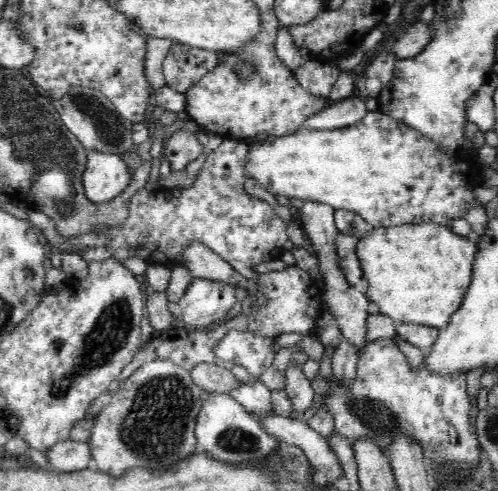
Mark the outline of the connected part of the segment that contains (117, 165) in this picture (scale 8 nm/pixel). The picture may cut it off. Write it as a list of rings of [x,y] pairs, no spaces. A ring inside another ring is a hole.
[[[90,152],[84,174],[86,198],[94,204],[104,204],[122,196],[132,182],[128,164],[118,154]]]

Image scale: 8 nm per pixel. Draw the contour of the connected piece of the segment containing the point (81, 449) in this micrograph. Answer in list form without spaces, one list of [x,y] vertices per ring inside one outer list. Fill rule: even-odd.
[[[64,440],[52,446],[48,452],[48,462],[52,470],[58,472],[82,472],[88,470],[88,462],[94,458],[92,456],[92,446],[76,440]]]

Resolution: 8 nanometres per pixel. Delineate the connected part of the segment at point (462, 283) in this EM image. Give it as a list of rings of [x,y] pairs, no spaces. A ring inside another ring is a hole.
[[[410,224],[410,226],[394,226],[394,228],[374,228],[368,238],[360,238],[358,242],[358,258],[368,286],[368,298],[378,310],[390,316],[396,324],[424,324],[438,330],[448,328],[452,316],[460,310],[460,304],[466,300],[466,292],[472,284],[474,262],[478,258],[476,238],[466,238],[454,234],[454,230],[446,224]]]

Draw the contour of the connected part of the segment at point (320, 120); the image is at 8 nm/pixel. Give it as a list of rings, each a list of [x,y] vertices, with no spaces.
[[[350,96],[346,100],[340,100],[338,104],[314,114],[304,126],[308,130],[338,130],[346,126],[354,126],[362,122],[370,112],[364,106],[364,98]]]

